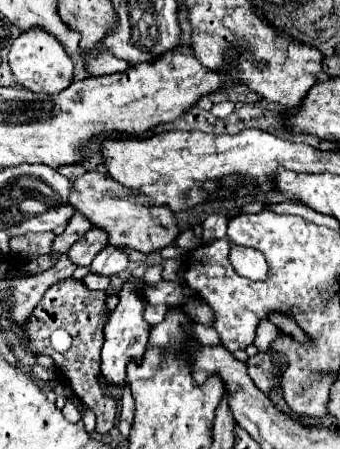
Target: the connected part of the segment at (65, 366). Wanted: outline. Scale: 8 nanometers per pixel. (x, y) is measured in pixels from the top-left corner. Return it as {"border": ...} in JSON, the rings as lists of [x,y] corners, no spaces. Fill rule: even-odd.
{"border":[[[69,277],[47,289],[45,297],[35,307],[35,313],[31,313],[31,319],[25,325],[27,333],[27,347],[41,355],[51,355],[55,359],[55,365],[59,373],[63,375],[65,383],[73,389],[73,393],[97,415],[97,433],[109,433],[115,425],[115,411],[117,403],[115,399],[107,397],[101,389],[101,347],[103,347],[103,327],[107,323],[105,315],[105,293],[103,291],[91,291],[81,281]],[[55,329],[65,329],[73,337],[71,349],[61,355],[57,353],[51,343],[49,335]]]}

